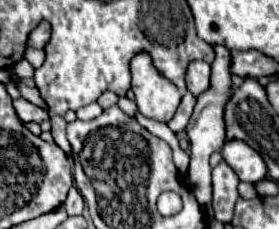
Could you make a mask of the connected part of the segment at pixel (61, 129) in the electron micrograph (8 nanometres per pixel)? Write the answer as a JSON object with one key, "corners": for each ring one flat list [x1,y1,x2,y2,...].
{"corners":[[49,115,51,119,51,135,55,139,55,143,69,155,71,151,71,145,67,141,67,135,65,135,65,127,67,127,67,121,61,117,61,115]]}

